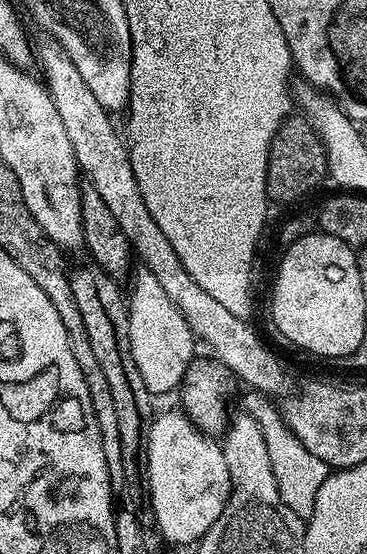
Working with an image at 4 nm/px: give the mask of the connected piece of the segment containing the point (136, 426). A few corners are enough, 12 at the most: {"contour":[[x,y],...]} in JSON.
{"contour":[[69,269],[71,295],[111,386],[125,489],[146,531],[151,395],[127,363],[99,273]]}

